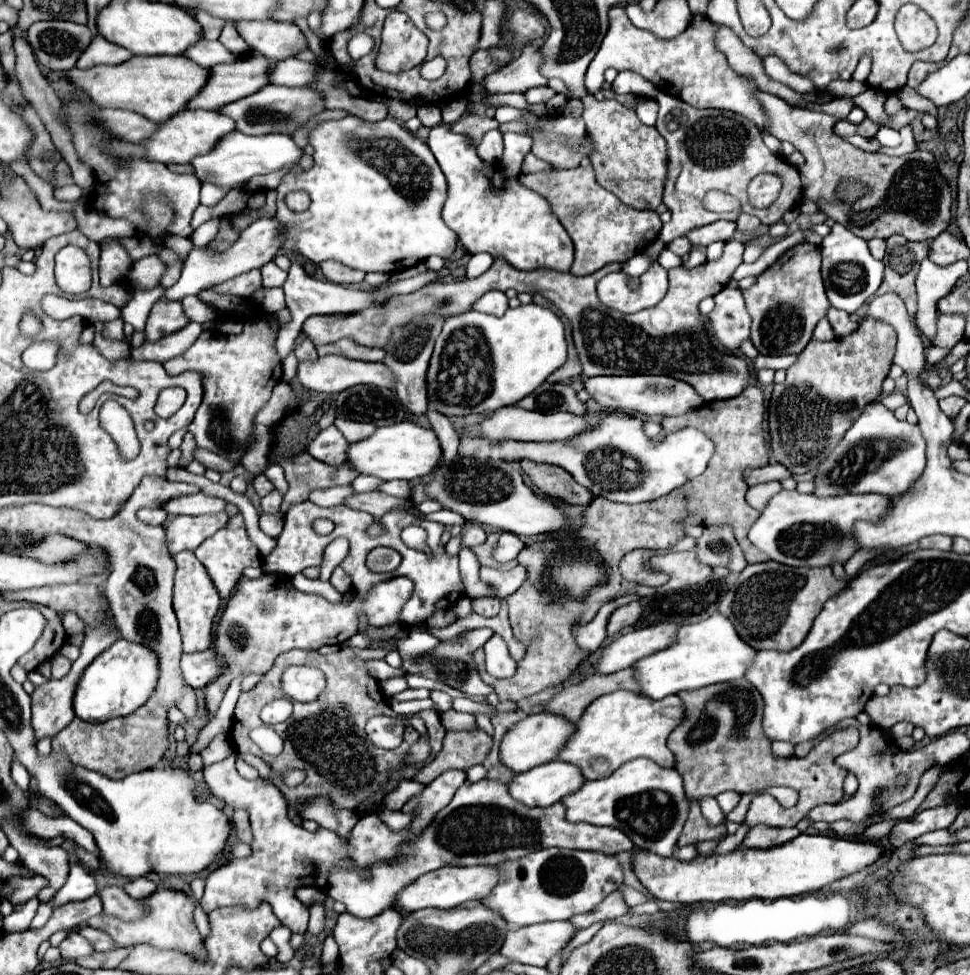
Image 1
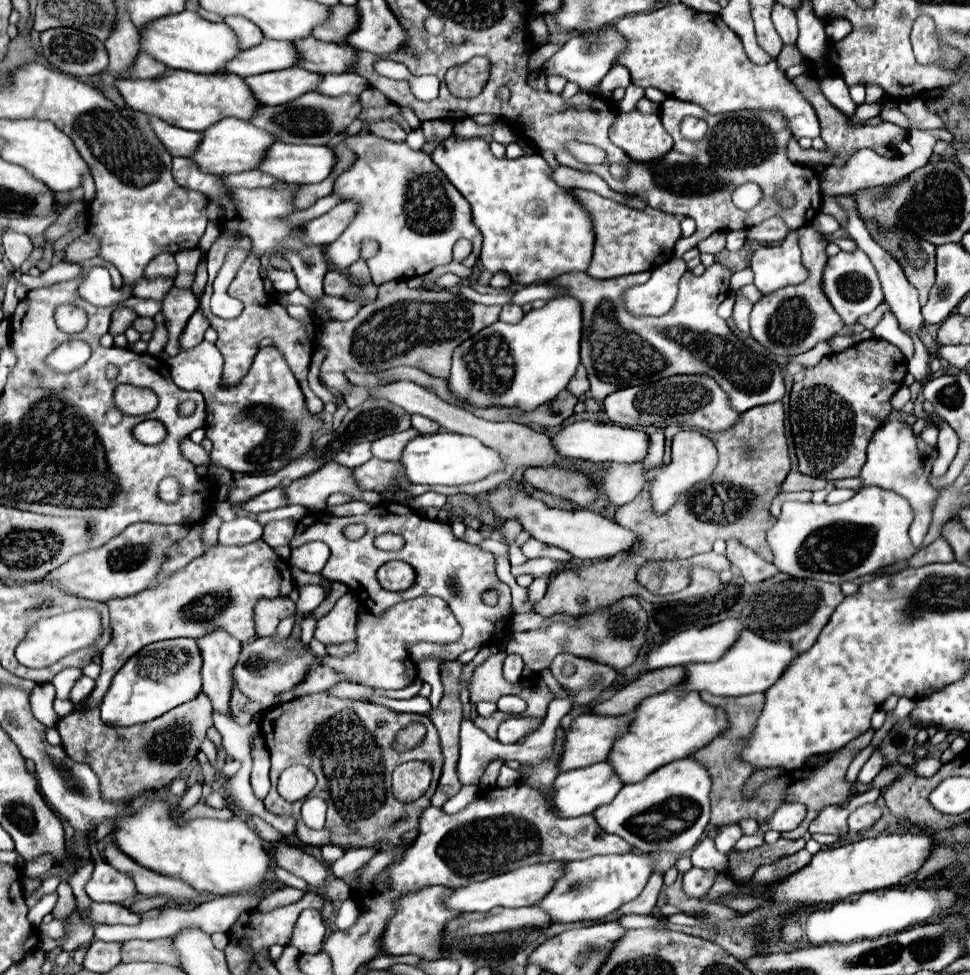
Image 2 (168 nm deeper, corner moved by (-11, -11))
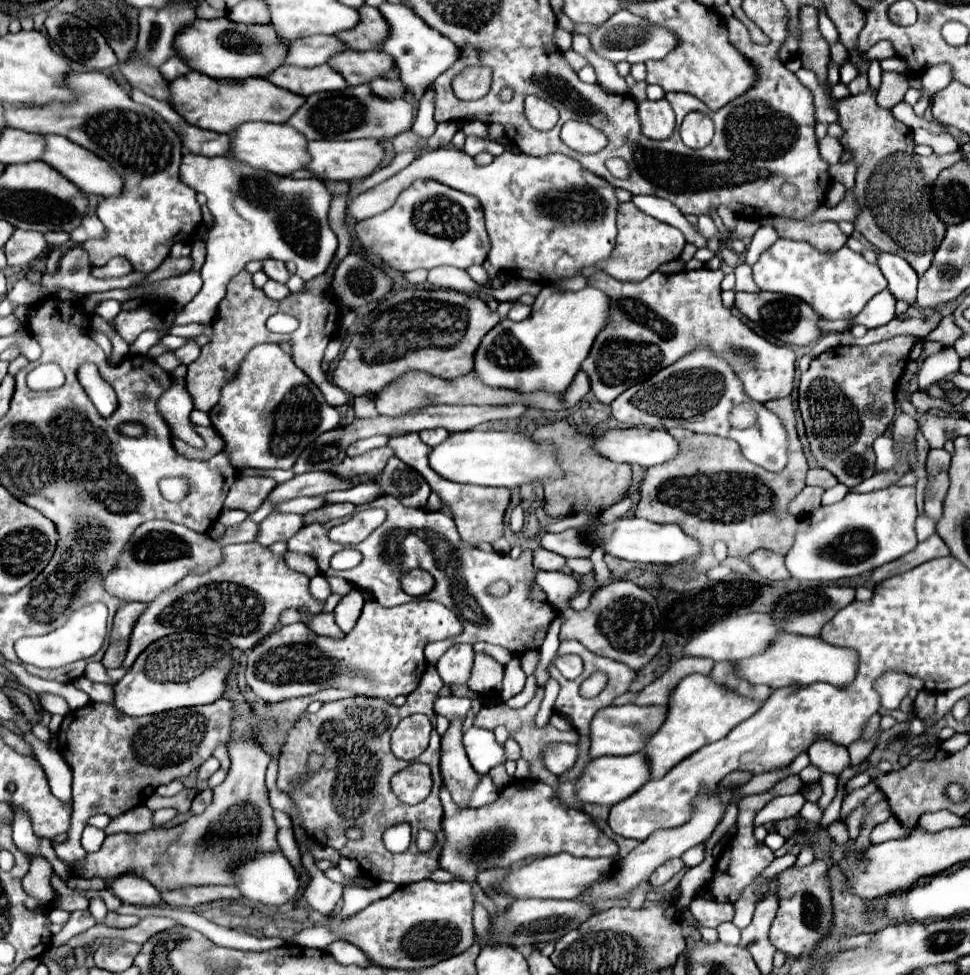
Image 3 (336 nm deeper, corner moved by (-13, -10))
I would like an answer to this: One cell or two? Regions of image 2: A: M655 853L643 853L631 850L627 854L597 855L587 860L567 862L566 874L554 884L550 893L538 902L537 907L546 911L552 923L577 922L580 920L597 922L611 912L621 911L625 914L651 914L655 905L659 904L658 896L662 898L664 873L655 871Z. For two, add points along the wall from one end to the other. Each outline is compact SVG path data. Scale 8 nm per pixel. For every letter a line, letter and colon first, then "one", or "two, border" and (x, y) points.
A: two, border (654, 870), (641, 892), (624, 903), (619, 909)

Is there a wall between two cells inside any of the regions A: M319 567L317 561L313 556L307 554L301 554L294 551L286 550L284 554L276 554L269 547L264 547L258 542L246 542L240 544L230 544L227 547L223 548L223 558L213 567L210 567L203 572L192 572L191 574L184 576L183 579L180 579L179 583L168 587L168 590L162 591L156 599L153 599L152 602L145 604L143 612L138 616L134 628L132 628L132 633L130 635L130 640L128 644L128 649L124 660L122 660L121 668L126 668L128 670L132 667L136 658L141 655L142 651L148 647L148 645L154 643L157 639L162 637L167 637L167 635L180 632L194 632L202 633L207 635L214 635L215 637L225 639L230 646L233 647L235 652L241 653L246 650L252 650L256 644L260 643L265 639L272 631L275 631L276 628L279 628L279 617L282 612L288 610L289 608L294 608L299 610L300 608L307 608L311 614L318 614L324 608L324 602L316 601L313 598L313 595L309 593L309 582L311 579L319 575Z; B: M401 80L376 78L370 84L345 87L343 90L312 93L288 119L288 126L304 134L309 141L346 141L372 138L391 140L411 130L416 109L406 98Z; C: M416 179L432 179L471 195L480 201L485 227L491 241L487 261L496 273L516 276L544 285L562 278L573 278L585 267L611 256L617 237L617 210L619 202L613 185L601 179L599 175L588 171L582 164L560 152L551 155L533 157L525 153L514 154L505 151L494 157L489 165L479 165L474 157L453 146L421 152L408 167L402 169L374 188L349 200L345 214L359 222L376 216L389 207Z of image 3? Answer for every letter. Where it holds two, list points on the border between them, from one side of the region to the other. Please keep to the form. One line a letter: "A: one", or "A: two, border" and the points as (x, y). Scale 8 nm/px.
A: two, border (283, 554), (285, 562), (292, 569), (305, 574), (310, 579)
B: two, border (369, 84), (369, 88), (382, 98), (405, 97)
C: one

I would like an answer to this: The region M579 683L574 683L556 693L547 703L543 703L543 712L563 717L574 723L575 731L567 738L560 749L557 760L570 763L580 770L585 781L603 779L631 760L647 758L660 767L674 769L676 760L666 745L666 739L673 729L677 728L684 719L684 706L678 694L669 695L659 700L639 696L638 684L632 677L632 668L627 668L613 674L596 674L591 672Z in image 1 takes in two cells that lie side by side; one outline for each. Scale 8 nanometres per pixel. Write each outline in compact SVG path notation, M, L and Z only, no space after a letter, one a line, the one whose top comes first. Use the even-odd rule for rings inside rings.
M632 668L613 674L591 672L579 683L574 683L556 693L547 703L543 703L543 712L563 717L570 723L576 723L592 701L618 690L638 692L638 684L632 677Z
M618 690L608 693L592 701L582 713L581 718L574 723L575 731L567 738L560 749L557 760L570 763L580 770L585 781L603 779L631 760L647 758L660 767L674 769L676 760L666 745L666 739L673 729L677 728L684 719L684 706L678 694L669 695L659 700L639 696L638 692Z

